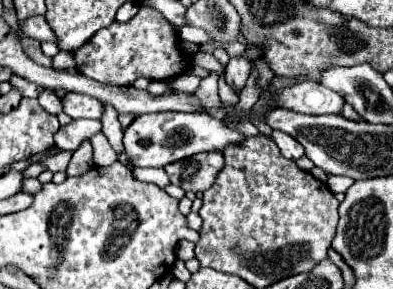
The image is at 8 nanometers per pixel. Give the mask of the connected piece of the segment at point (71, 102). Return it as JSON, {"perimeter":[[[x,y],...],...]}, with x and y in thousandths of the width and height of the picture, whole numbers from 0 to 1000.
{"perimeter":[[[170,322],[160,336],[160,384],[186,412],[257,412],[262,363],[226,329]]]}

